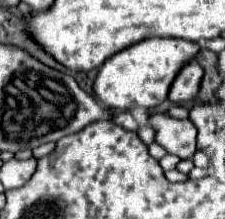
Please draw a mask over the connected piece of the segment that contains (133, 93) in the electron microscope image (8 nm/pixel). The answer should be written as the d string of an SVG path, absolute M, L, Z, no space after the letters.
M155 37L143 43L135 43L127 47L127 51L119 51L119 55L107 59L107 63L101 65L93 85L95 95L103 101L105 107L117 111L133 111L135 107L153 109L167 99L173 79L177 77L181 67L185 67L189 61L195 59L199 49L201 49L199 43L185 39Z

